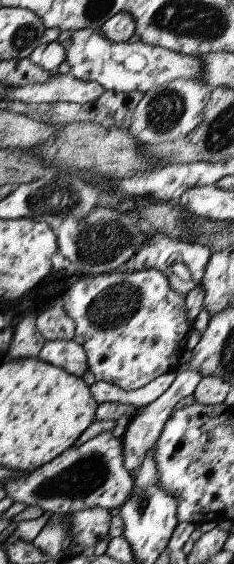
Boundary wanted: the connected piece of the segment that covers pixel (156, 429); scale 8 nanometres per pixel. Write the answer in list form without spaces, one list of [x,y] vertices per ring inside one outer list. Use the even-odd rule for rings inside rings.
[[[185,370],[177,374],[173,384],[151,404],[143,407],[133,418],[130,418],[129,424],[125,429],[120,441],[123,443],[123,466],[125,470],[131,474],[133,470],[137,470],[141,466],[141,462],[145,460],[147,452],[155,446],[155,442],[163,430],[167,418],[173,414],[175,406],[183,398],[191,396],[197,388],[197,384],[202,379],[201,374],[197,374],[195,370]]]

